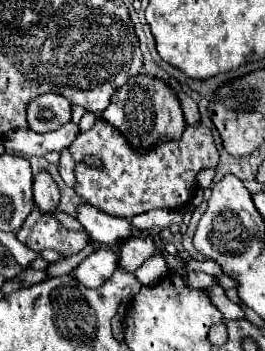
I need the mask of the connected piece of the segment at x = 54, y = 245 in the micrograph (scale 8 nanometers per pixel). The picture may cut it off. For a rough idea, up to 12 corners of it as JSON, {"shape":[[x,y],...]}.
{"shape":[[32,211],[16,237],[36,253],[76,255],[90,241],[50,213]]}

